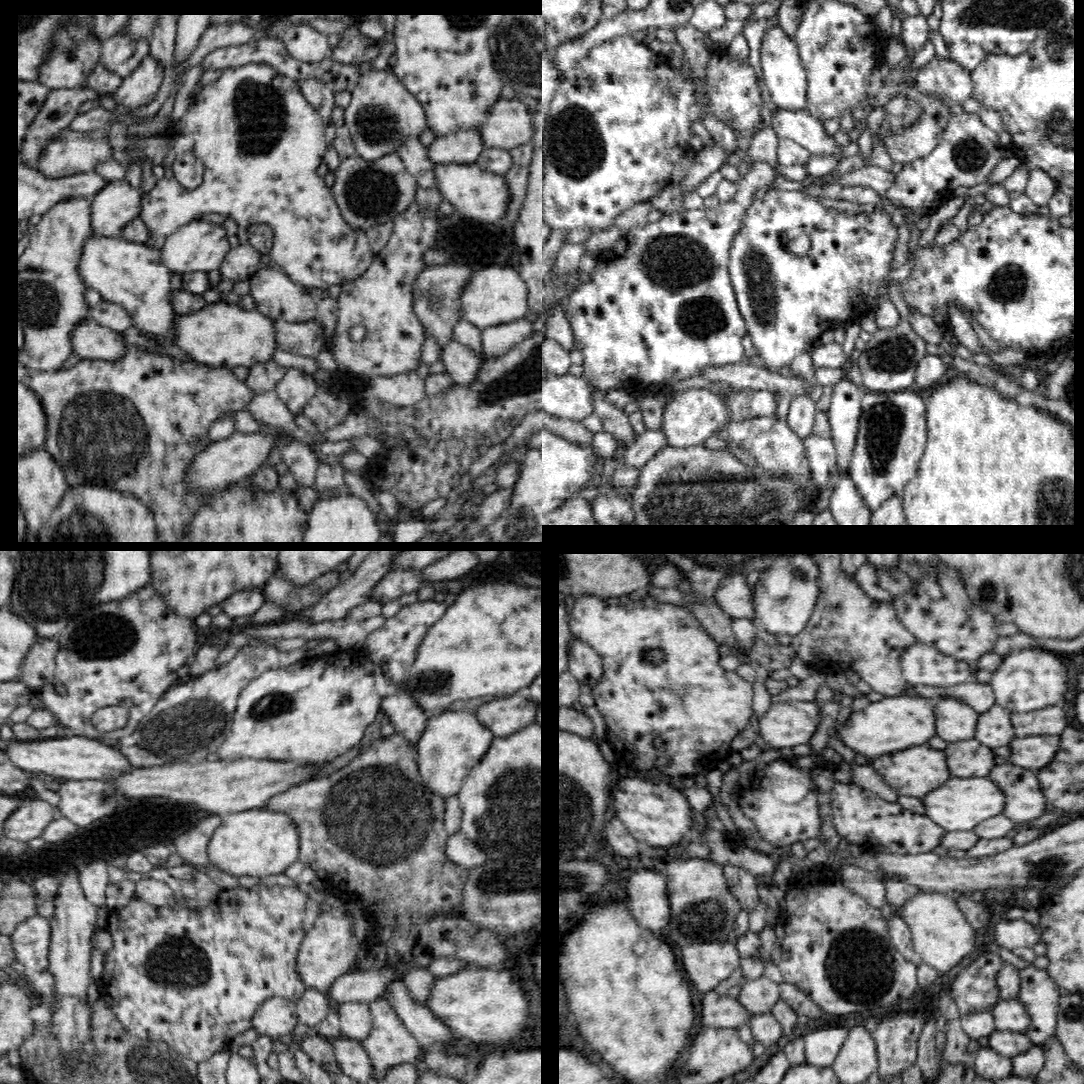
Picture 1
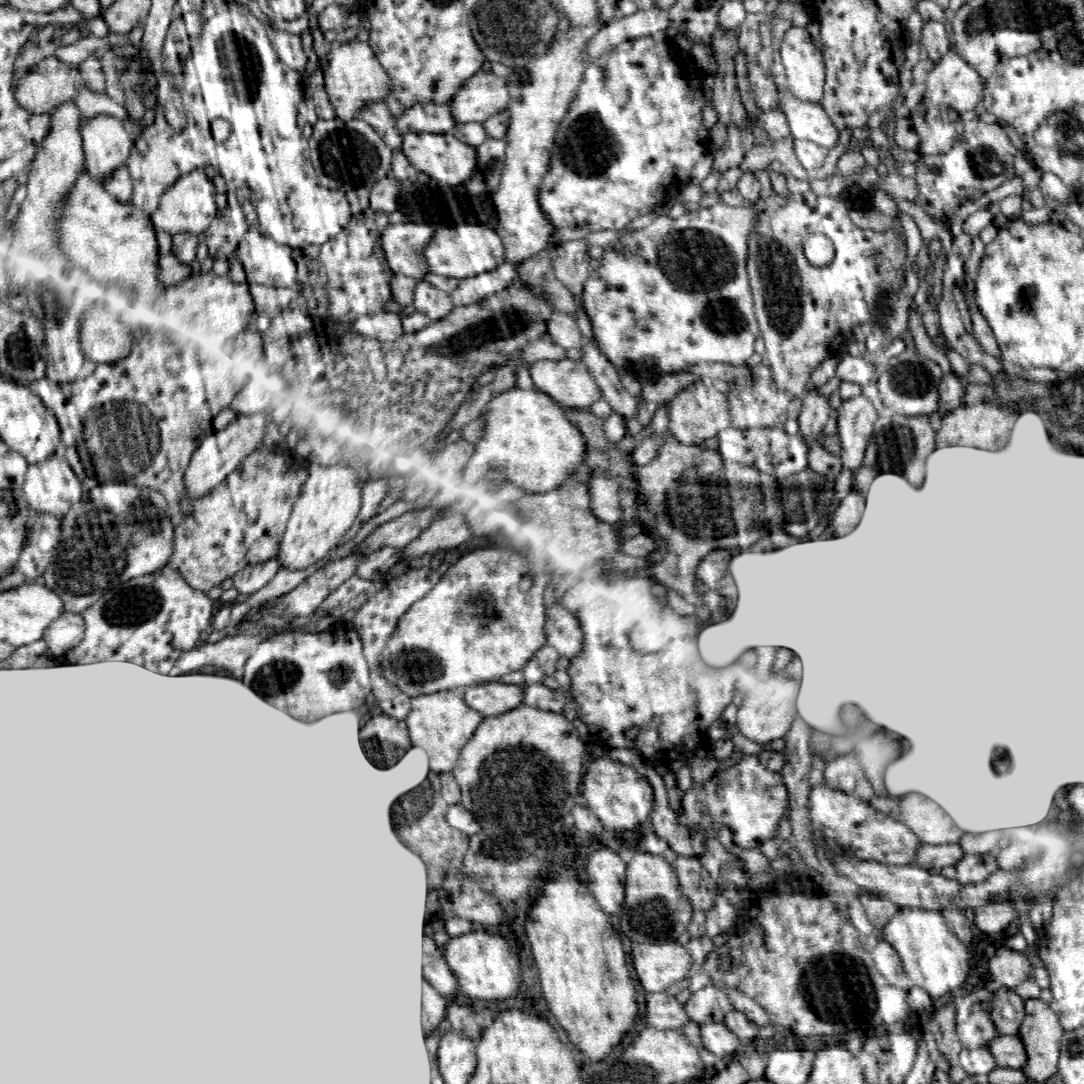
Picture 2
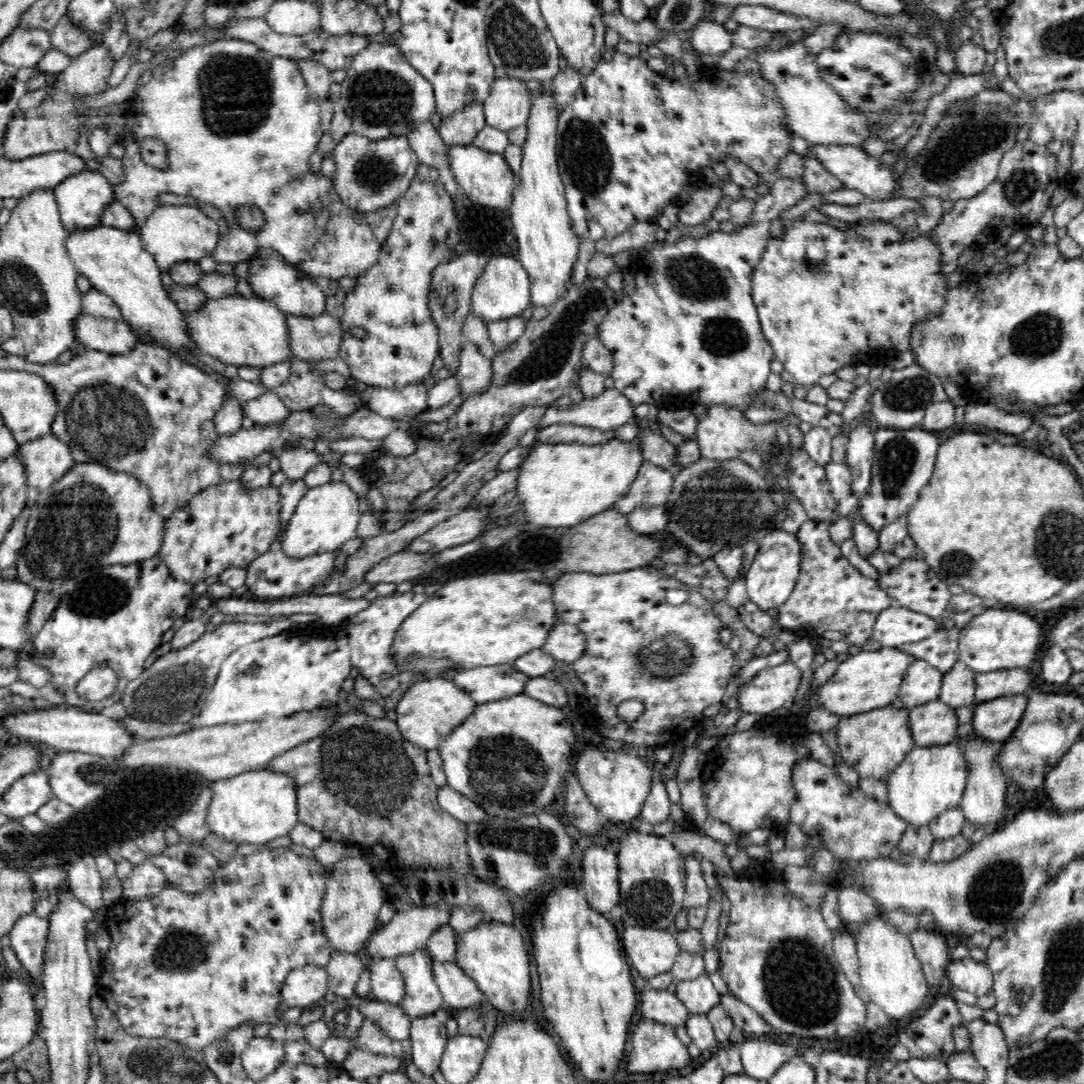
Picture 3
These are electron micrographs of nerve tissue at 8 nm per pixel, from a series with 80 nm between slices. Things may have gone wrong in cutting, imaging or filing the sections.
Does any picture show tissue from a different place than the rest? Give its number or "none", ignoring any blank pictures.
none

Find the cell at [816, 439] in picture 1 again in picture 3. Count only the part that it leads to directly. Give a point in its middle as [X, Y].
[838, 476]

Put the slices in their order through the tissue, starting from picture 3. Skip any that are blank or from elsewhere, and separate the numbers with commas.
3, 1, 2

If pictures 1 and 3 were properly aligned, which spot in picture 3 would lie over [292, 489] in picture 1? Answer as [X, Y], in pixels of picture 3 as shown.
[282, 477]

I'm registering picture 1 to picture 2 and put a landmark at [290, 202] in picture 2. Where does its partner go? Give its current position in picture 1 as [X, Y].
[307, 240]

